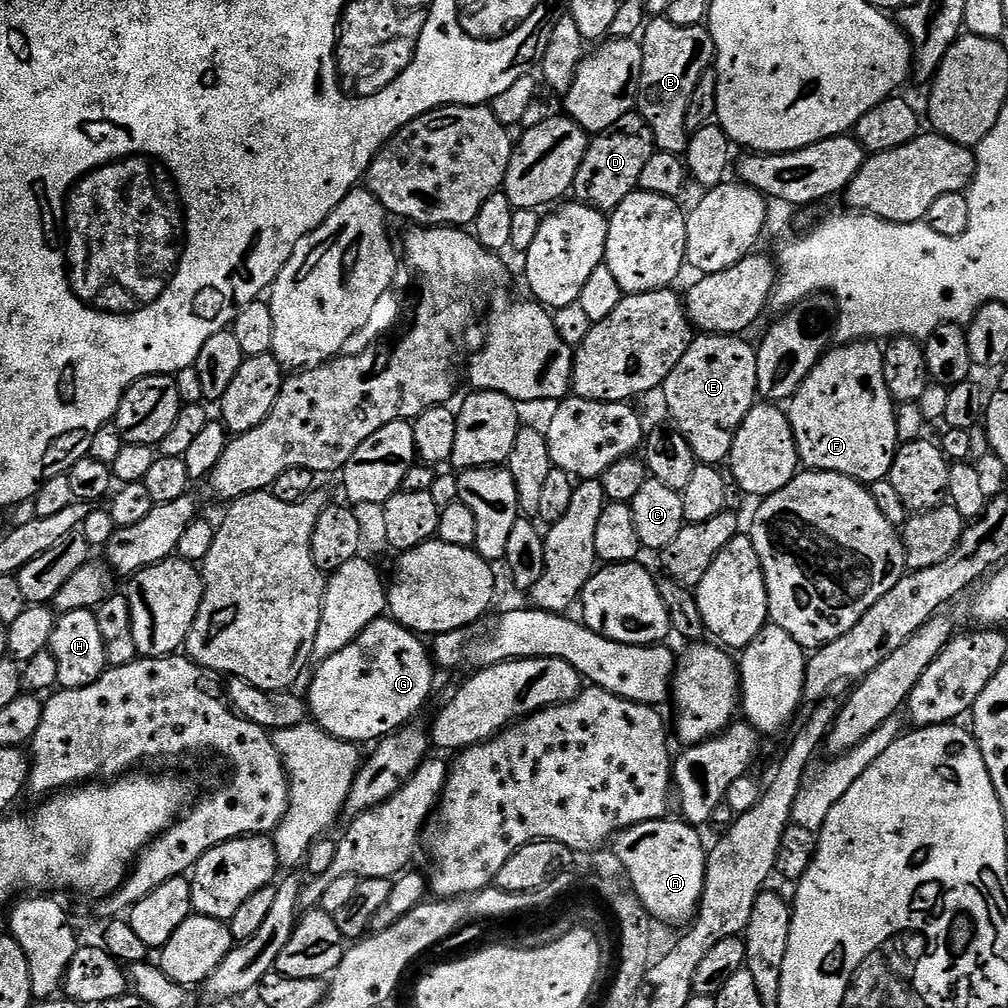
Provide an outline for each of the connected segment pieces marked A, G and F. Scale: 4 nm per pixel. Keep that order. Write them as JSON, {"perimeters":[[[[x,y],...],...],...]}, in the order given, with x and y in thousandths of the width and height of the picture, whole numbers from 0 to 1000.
{"perimeters":[[[[678,812],[667,813],[642,813],[612,825],[605,842],[615,852],[621,872],[633,887],[637,899],[641,899],[649,911],[664,919],[683,919],[694,902],[702,845],[688,818]]],[[[378,613],[367,617],[343,645],[316,656],[304,686],[312,717],[331,732],[350,736],[380,734],[402,721],[424,696],[429,674],[435,670],[426,640],[417,635],[392,615]]],[[[848,337],[845,341],[822,344],[780,401],[793,459],[808,468],[830,468],[842,472],[858,482],[880,476],[891,443],[889,407],[883,387],[879,387],[877,347],[870,338]]]]}

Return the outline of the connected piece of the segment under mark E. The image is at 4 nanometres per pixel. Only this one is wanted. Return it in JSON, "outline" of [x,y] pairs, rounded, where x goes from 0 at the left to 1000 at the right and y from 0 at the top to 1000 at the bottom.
{"outline":[[[694,331],[688,336],[687,341],[677,351],[677,359],[665,367],[657,382],[659,389],[659,401],[667,412],[666,420],[685,438],[685,446],[688,446],[691,457],[694,460],[714,462],[721,457],[728,431],[732,431],[732,423],[744,411],[744,407],[752,400],[752,355],[750,345],[738,338],[737,332],[708,333],[705,331]]]}

